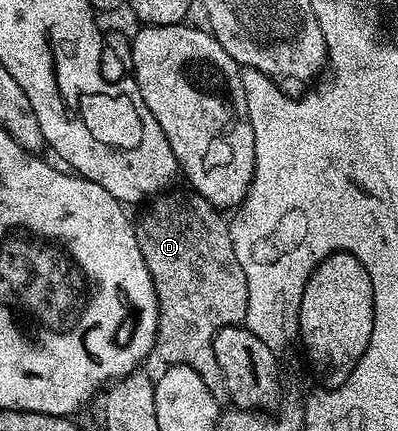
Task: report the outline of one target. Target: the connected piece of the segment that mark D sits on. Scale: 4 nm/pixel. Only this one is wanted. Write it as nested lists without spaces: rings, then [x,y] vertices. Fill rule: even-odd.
[[[161,194],[156,198],[148,201],[145,213],[141,217],[136,217],[135,227],[137,230],[137,241],[139,242],[139,254],[143,254],[143,262],[147,262],[147,270],[151,276],[151,282],[155,288],[157,295],[157,343],[155,345],[155,356],[162,360],[162,365],[182,364],[195,370],[196,374],[202,378],[203,383],[211,392],[211,396],[220,406],[229,404],[229,395],[227,394],[227,386],[223,382],[223,370],[219,370],[219,361],[215,359],[215,350],[213,349],[213,339],[215,334],[223,328],[223,326],[231,326],[232,324],[241,324],[247,314],[247,278],[243,274],[243,266],[239,266],[239,258],[235,258],[235,246],[231,242],[231,230],[229,229],[230,221],[224,220],[222,213],[214,208],[212,204],[208,204],[203,197],[196,194],[185,196],[169,196],[170,194]]]

